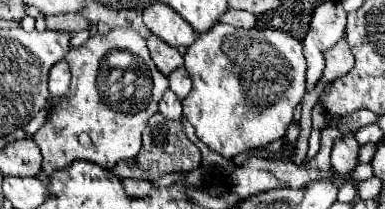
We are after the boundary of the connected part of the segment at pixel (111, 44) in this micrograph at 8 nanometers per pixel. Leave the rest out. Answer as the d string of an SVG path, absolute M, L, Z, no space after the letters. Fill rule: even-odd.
M129 27L111 29L107 35L95 35L95 37L87 39L79 49L71 49L65 55L65 61L69 63L69 69L73 75L71 89L65 95L65 99L64 97L49 99L49 115L33 137L33 141L39 145L41 153L43 153L41 173L45 177L49 177L51 173L65 169L73 161L79 161L79 159L113 169L119 161L135 157L141 149L141 133L147 127L149 117L159 111L157 105L169 87L169 79L153 63L149 49L145 45L145 39ZM81 133L89 135L91 147L81 147L81 143L79 143Z

